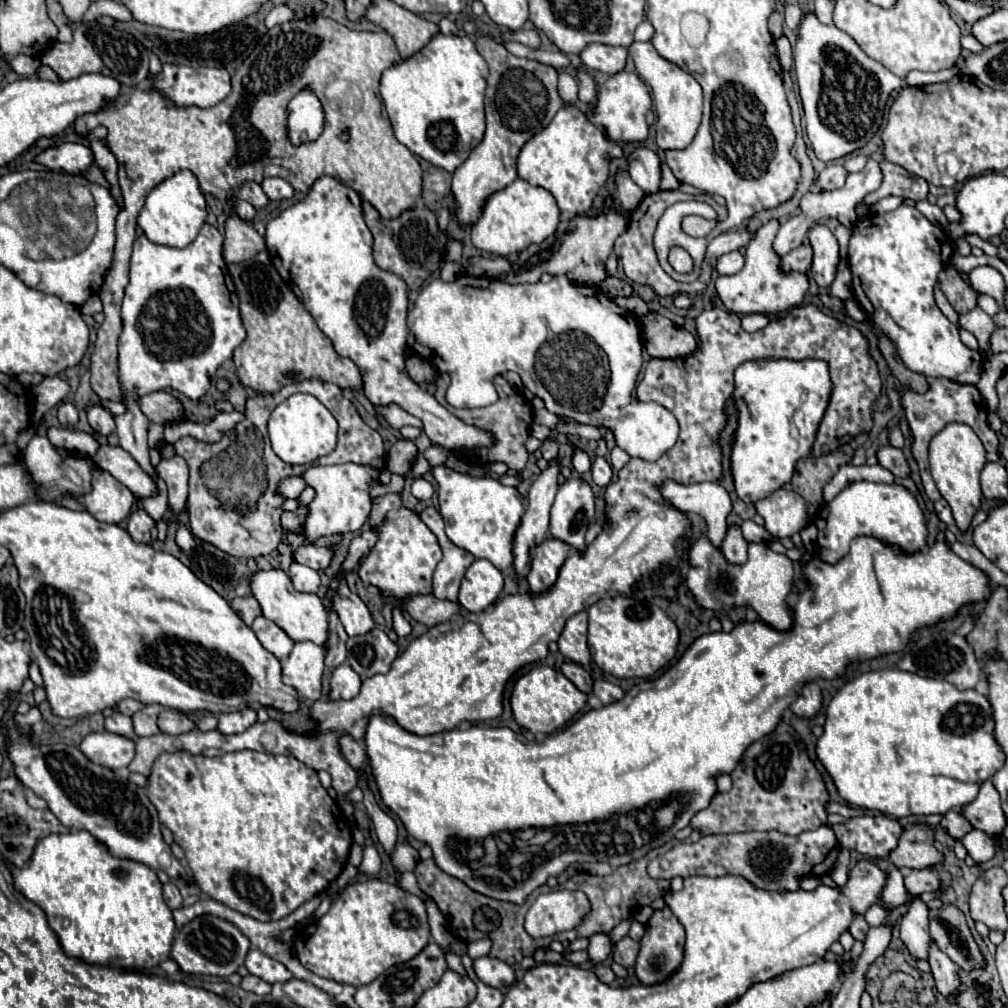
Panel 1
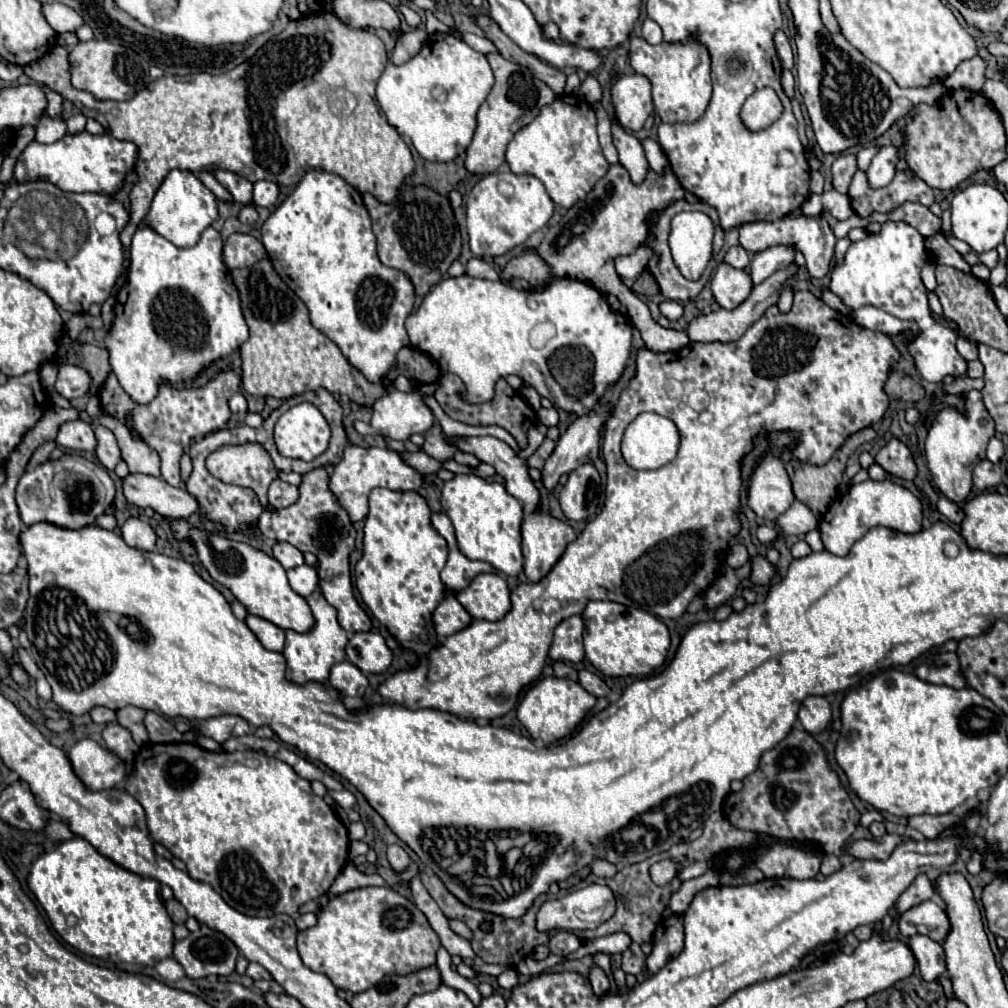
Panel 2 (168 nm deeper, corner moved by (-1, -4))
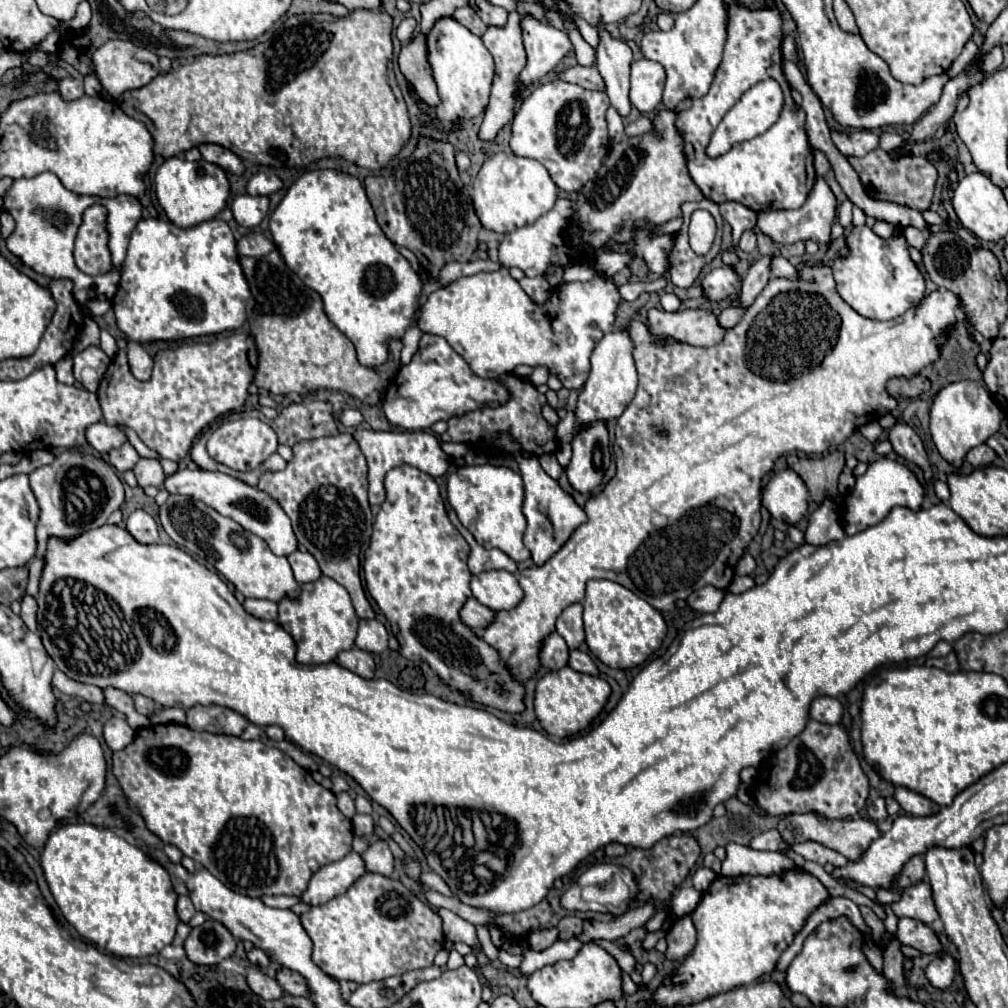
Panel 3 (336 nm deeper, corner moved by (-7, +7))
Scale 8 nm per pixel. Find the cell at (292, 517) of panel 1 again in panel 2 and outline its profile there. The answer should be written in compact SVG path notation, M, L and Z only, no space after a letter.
M319 466L307 474L303 474L299 488L299 500L287 508L269 510L267 502L263 502L263 514L257 520L257 528L263 536L289 542L301 552L311 552L319 560L319 588L327 602L337 608L339 624L347 632L367 632L371 630L371 620L359 602L353 596L351 574L349 574L349 554L355 548L357 530L343 506L335 502L335 494L329 490L329 476L333 466Z

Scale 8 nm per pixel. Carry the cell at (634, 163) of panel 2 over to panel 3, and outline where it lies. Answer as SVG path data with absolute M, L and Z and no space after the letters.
M601 31L601 43L597 47L597 69L605 81L605 93L611 105L621 117L631 115L629 103L629 65L631 49L627 43L613 39L607 31Z

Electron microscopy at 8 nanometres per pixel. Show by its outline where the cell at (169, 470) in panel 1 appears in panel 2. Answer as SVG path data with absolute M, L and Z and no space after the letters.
M231 364L223 368L219 374L215 374L205 386L201 388L173 388L169 384L159 386L159 394L151 404L137 404L131 400L131 396L119 386L115 374L111 372L105 380L105 384L99 388L99 402L105 414L117 418L121 424L125 424L129 430L137 432L141 440L151 446L159 458L161 458L161 476L171 486L179 486L179 460L183 452L187 450L185 440L191 440L191 436L207 434L211 430L221 430L225 422L231 416L227 400L233 396L233 392L239 392L241 376L237 368Z

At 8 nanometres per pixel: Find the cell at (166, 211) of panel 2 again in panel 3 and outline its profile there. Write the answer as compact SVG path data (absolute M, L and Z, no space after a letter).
M171 157L159 167L155 177L155 187L157 187L157 201L161 209L165 211L165 215L173 225L183 229L195 227L203 221L217 217L225 209L229 197L227 173L221 167L211 165L207 161L193 163L183 157Z

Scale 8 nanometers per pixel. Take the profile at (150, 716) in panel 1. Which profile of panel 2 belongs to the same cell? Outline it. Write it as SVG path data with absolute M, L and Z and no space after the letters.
M125 706L117 710L117 724L127 728L139 746L147 742L147 730L143 726L143 716L145 716L145 710L137 706Z

